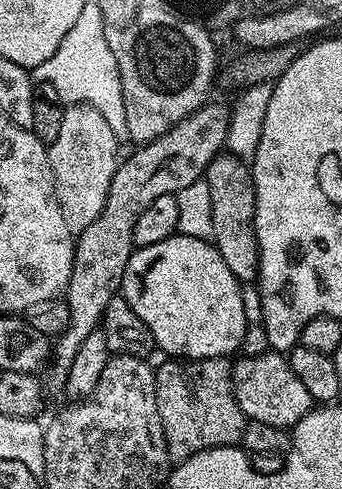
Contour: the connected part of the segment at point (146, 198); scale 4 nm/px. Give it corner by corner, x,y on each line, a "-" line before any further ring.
207,102
176,124
172,130
168,130
152,142
135,147
130,157
123,159
118,165
116,174
112,178
112,186
108,190
108,202
104,202
104,210
100,210
100,216
92,222
83,232
77,233
74,245
74,265
72,266
72,278
68,282
64,299
70,311
70,321
62,333
56,337
52,344
52,363
49,365
50,384
58,390
65,389
66,375
72,366
72,358
76,358
76,350
92,330
100,327
104,310
108,310
108,302
121,289
122,279
126,263
130,253
134,251
134,231
136,230
136,218
144,214
144,209
150,205
160,194
182,194
185,188
190,188
194,183
201,181
206,175
206,168
226,148
226,135
230,125
231,105
213,104

